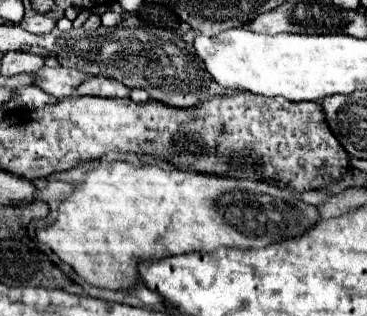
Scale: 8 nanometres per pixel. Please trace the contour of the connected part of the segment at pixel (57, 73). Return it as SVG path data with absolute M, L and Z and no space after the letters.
M44 67L38 73L34 73L34 85L40 87L42 91L46 91L48 95L56 97L56 99L64 99L64 97L72 97L74 89L86 79L88 75L84 75L78 69L68 69L68 67Z

